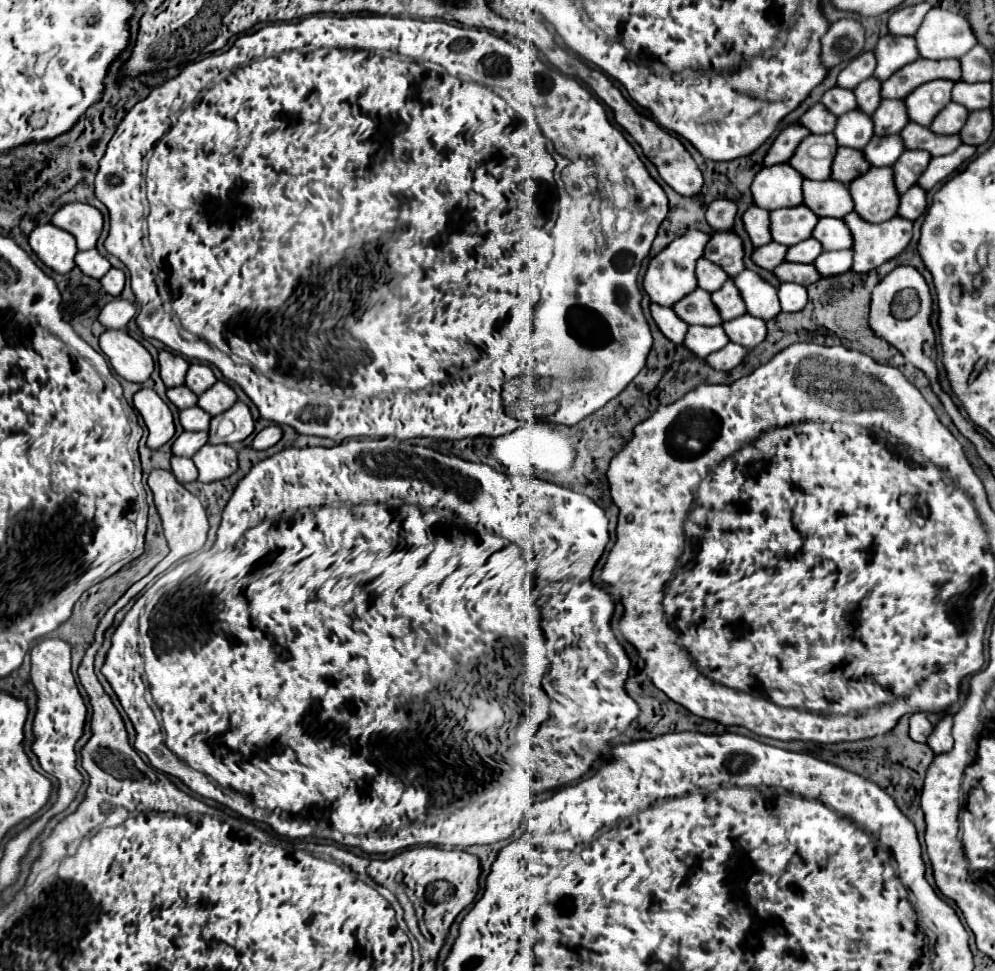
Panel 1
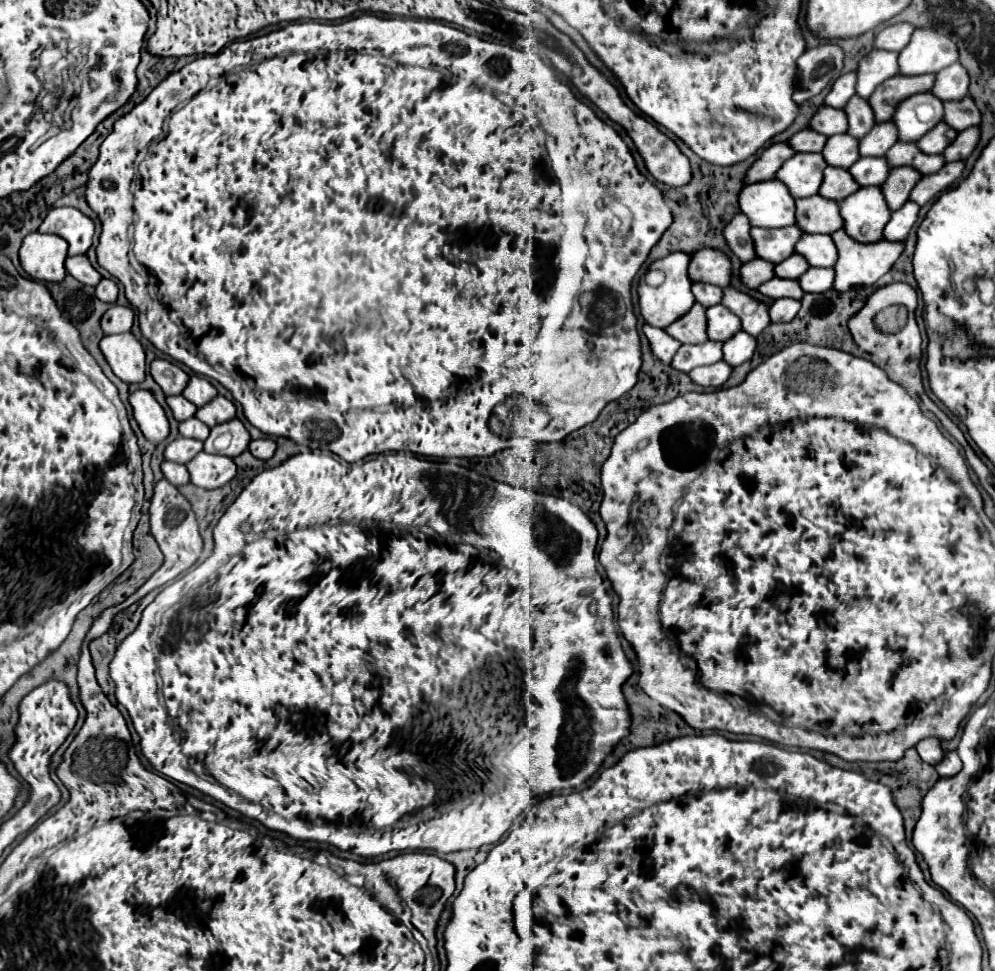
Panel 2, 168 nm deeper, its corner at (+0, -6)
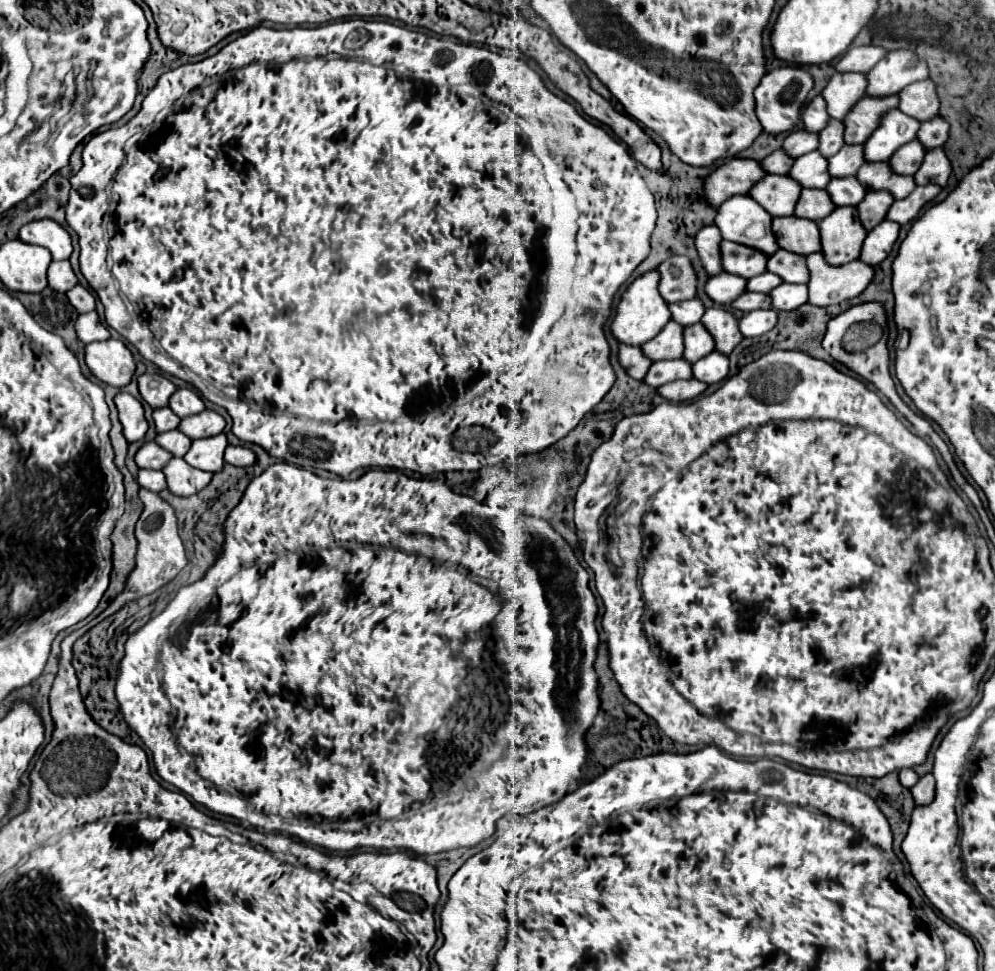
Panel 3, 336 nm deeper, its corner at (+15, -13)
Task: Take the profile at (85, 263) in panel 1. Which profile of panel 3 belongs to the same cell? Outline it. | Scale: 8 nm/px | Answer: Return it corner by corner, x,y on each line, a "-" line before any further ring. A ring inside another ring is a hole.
69,260
51,262
49,272
47,272
47,280
49,280
49,288
53,288
57,292
69,292
73,286
77,286
77,276
71,270

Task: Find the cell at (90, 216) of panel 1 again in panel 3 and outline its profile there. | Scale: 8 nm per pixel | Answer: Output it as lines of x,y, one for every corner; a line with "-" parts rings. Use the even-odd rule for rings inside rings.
49,218
25,224
19,232
19,240
47,248
53,254
53,260
67,260
73,252
69,232

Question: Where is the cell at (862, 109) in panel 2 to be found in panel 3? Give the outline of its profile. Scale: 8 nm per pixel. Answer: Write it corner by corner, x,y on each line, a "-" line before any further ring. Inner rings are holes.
831,118
829,124
825,126
825,130
819,132
819,148
817,148
817,150
819,150
825,158
831,158
831,156
837,154
839,148
845,144
843,134
845,134
845,124
843,124
843,122
837,122
835,118

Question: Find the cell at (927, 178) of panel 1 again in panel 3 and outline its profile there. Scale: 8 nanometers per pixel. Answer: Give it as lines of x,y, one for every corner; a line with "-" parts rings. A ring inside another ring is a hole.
929,184
929,186
917,186
907,198
893,202
893,206
891,206
889,212
887,212
887,218
893,220
893,222
897,222
897,224
907,224
907,222
911,222
911,220
919,214
919,210
921,210
929,200
933,200
939,192
941,192
941,186
933,186
933,184

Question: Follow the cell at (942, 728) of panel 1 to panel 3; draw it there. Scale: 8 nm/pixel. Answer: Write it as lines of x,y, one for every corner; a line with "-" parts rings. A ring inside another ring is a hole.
925,774
919,778
919,782
911,788
911,794
915,798
915,804
927,804
935,796
935,778
933,774

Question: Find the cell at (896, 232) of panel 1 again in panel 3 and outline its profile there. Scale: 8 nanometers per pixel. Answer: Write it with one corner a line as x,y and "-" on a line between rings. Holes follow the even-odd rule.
813,252
807,256
807,266
811,272
809,304
829,306
843,300
859,296
873,280
875,268
867,262
853,260
843,266
831,266
823,252

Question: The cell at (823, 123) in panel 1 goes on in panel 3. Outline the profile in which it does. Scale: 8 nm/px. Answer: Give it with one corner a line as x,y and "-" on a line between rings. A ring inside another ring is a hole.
775,150
773,154
769,154
761,166
765,168
765,172
771,172
771,174
787,174
789,172
789,166
793,166
793,158
789,158
785,154
785,150

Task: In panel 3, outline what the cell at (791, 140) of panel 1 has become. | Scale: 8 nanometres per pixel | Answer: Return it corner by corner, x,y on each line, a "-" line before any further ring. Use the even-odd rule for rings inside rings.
751,158
727,160
721,168
707,176
705,196
709,204
721,206
735,194
747,194
755,186
755,182
759,182
763,176
765,170
761,170
761,162
757,160

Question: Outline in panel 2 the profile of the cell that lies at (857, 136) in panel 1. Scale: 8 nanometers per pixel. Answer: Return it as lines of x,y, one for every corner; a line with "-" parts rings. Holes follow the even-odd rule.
842,133
842,135
832,135
826,141
826,147
822,149
822,157
830,167
842,167
848,169
852,163
856,163
856,159
860,157
856,153
856,143
858,139
852,139
850,135

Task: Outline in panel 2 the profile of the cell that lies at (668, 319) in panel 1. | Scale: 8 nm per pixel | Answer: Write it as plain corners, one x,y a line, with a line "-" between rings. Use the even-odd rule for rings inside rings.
644,325
644,335
648,337
650,341
650,349
652,353
662,361
662,363
670,363
674,353
678,351
680,343
676,343
664,329
658,329
658,327
648,327

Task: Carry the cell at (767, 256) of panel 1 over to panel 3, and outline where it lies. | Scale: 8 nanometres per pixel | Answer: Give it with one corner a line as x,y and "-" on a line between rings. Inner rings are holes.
717,274
713,278
709,278
705,292
709,294
711,300
719,302
719,304
731,304
735,302
737,296
741,296
747,288
747,280
745,278
737,278
735,274

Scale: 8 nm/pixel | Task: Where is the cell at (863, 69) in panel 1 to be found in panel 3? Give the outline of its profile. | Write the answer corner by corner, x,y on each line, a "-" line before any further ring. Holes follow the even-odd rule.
819,94
819,96
815,96
815,98
805,106
805,110
803,110
805,130
809,130
809,132
821,132
821,130
827,126
829,114
825,112
825,102
823,102
823,100
825,100
825,98
821,98
821,94

